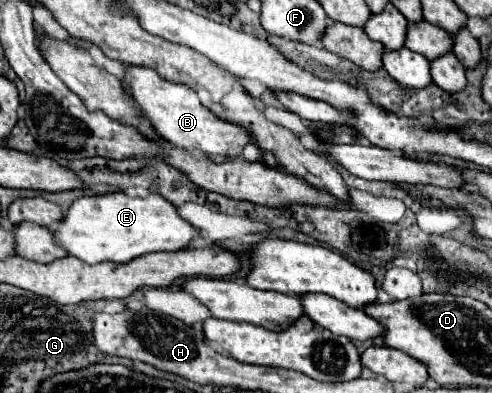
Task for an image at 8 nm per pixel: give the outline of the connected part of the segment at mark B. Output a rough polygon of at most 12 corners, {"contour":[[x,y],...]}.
{"contour":[[125,67],[121,87],[175,147],[239,157],[247,129],[193,89]]}

